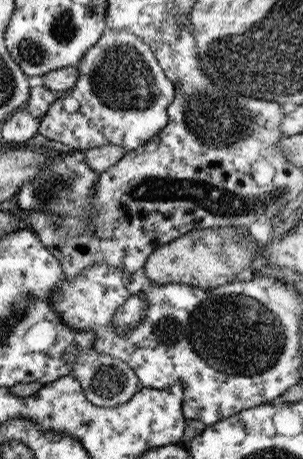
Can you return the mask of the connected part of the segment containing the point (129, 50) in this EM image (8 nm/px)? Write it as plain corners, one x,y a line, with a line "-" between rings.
104,29
101,38
77,64
79,77
68,91
59,95
40,120
39,134
57,140
83,154
86,150
115,144
132,151
145,144
167,124
167,106
175,98
175,87
163,73
155,53
143,39
125,29

